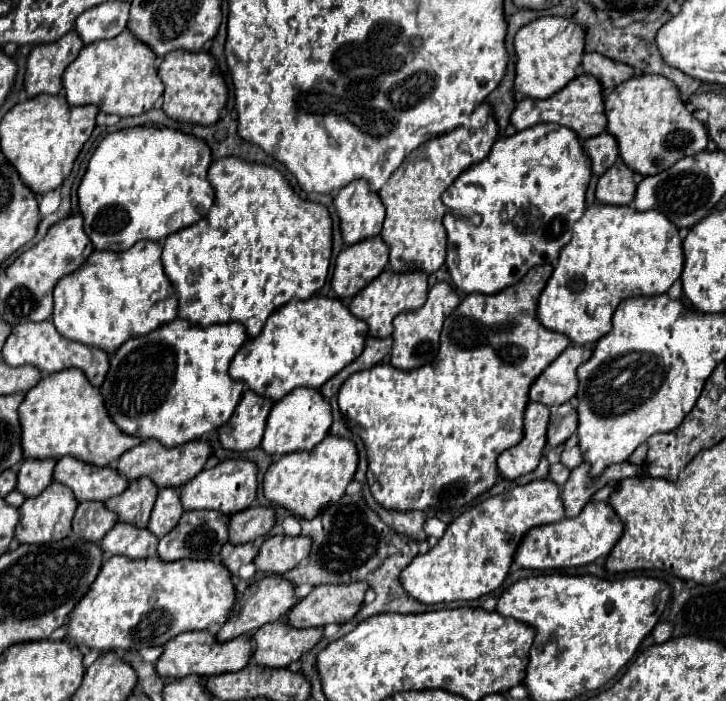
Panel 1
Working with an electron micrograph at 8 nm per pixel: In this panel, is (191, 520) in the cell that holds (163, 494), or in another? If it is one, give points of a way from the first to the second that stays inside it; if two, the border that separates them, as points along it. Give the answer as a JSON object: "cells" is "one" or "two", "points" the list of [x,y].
{"cells":"two","points":[[159,540],[162,539],[164,535],[167,535],[178,524],[178,521],[180,520],[180,517],[182,516],[182,513],[184,513],[185,510]]}

